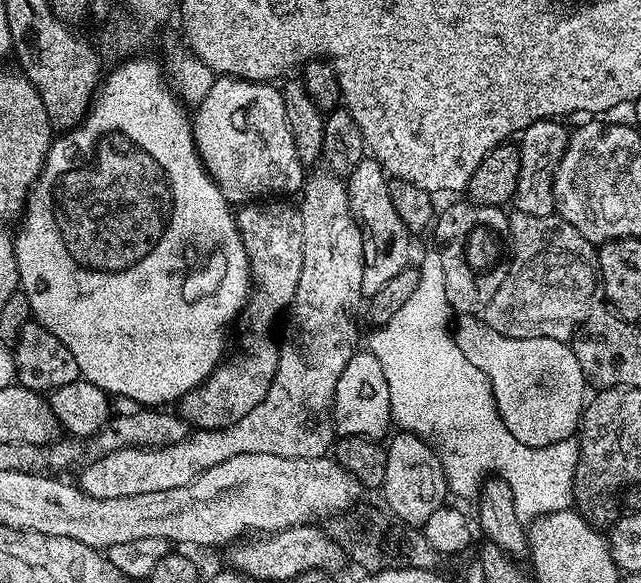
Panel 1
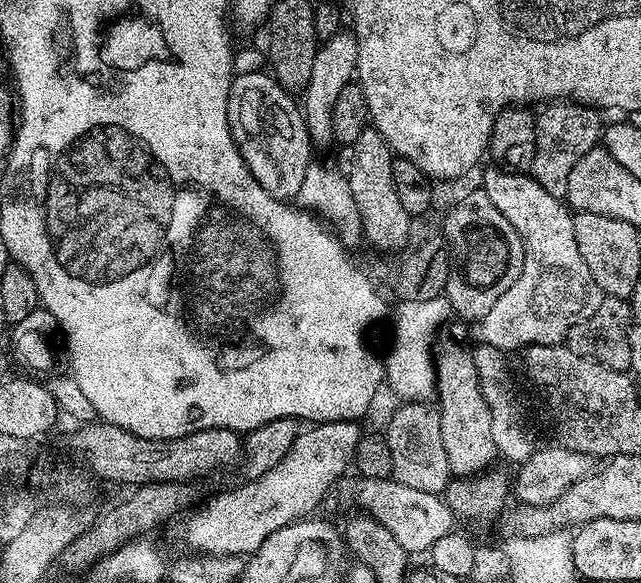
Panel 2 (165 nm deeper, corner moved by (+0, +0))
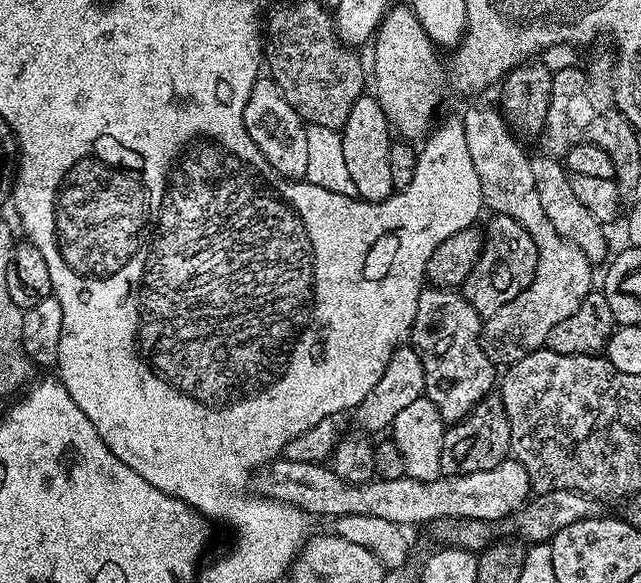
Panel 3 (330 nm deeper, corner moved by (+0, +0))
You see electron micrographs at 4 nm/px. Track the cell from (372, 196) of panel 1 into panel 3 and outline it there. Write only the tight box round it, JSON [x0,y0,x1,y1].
[340,94,394,204]

